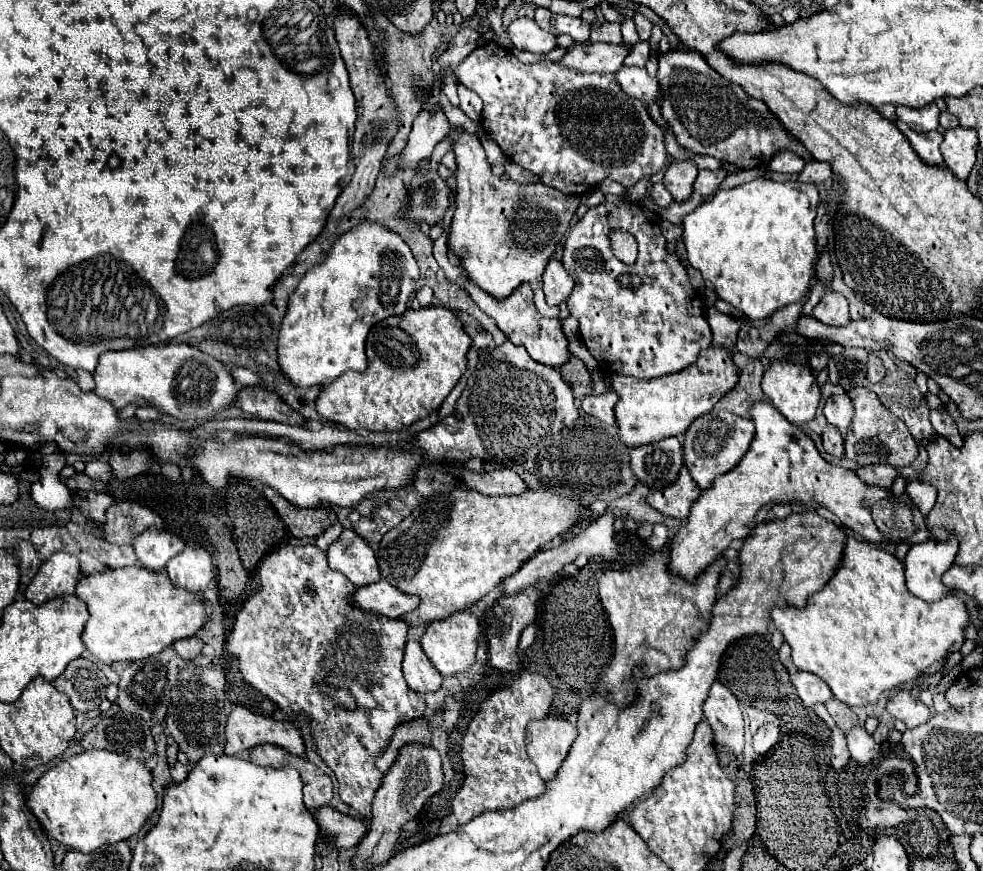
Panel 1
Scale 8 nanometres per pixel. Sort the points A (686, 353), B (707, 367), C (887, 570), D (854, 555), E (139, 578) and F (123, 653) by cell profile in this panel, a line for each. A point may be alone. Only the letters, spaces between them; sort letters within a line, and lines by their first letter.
A
B
C D
E F

